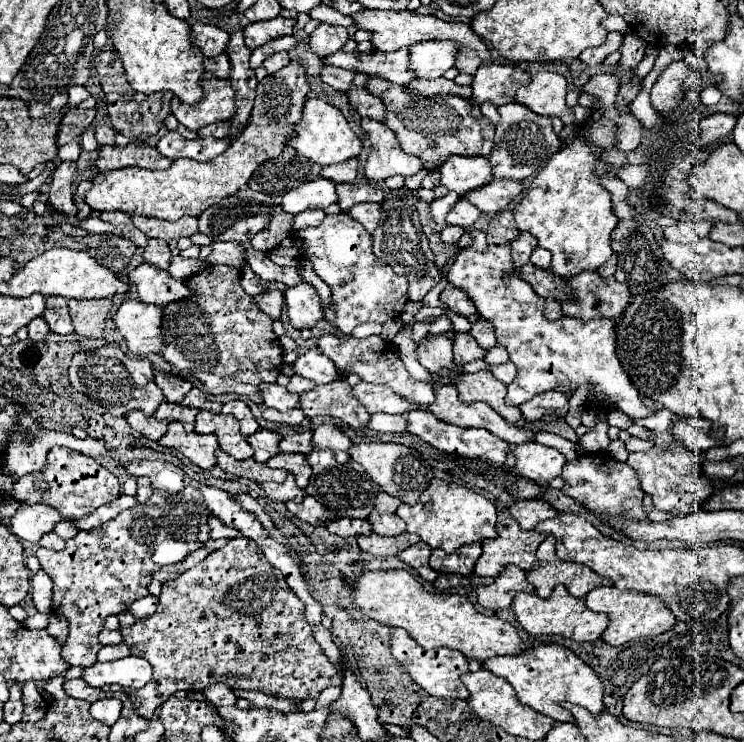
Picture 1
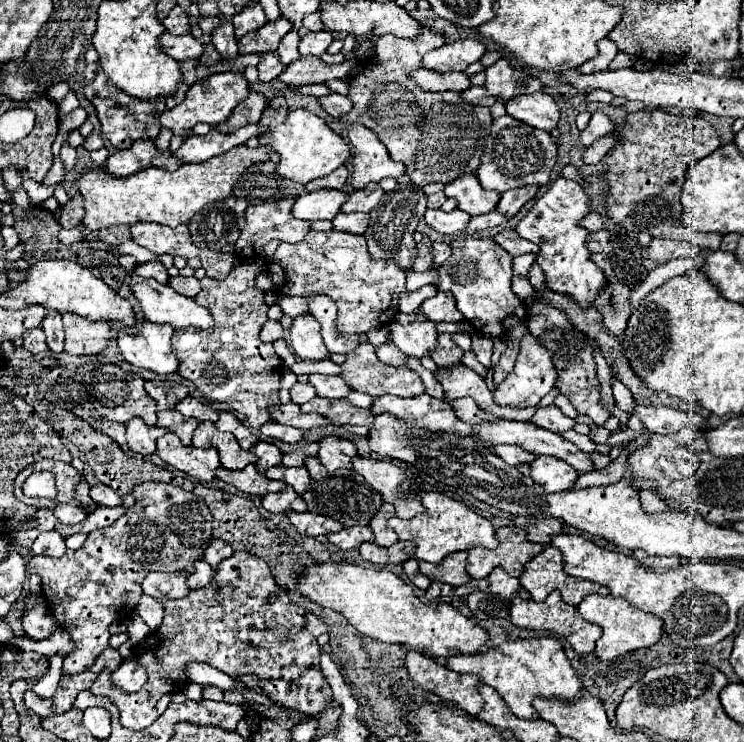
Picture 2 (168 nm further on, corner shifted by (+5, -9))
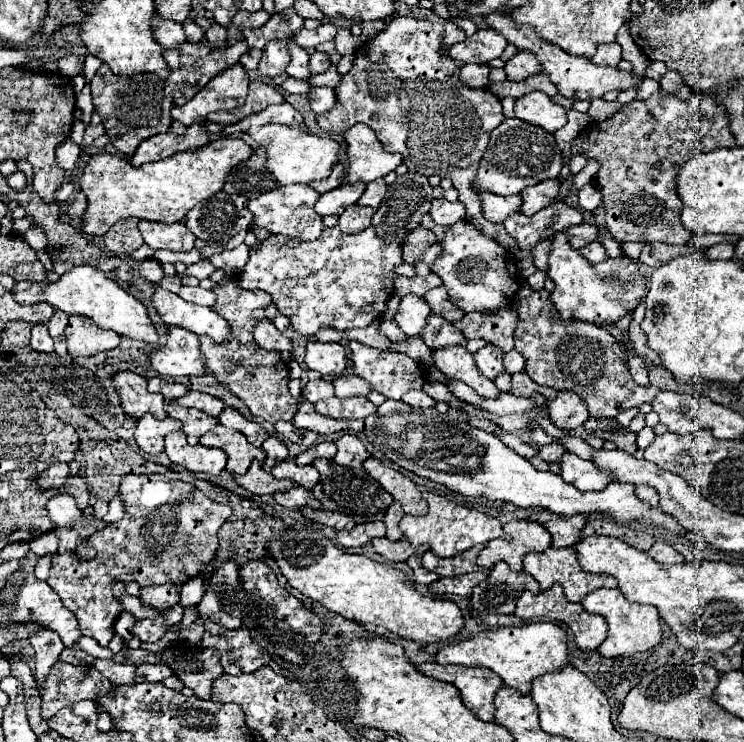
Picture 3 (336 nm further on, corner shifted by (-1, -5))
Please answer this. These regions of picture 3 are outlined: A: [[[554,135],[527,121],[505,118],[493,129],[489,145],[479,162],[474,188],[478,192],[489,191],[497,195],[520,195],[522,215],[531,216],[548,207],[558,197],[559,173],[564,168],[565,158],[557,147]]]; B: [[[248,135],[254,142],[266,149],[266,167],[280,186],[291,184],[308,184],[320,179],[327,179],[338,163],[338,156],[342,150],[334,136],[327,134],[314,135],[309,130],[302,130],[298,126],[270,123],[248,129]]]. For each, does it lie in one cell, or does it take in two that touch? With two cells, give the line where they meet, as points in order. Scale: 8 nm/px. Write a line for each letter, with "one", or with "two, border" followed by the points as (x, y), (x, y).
A: two, border (557, 179), (547, 178), (541, 180), (537, 184), (523, 188), (518, 194)
B: one

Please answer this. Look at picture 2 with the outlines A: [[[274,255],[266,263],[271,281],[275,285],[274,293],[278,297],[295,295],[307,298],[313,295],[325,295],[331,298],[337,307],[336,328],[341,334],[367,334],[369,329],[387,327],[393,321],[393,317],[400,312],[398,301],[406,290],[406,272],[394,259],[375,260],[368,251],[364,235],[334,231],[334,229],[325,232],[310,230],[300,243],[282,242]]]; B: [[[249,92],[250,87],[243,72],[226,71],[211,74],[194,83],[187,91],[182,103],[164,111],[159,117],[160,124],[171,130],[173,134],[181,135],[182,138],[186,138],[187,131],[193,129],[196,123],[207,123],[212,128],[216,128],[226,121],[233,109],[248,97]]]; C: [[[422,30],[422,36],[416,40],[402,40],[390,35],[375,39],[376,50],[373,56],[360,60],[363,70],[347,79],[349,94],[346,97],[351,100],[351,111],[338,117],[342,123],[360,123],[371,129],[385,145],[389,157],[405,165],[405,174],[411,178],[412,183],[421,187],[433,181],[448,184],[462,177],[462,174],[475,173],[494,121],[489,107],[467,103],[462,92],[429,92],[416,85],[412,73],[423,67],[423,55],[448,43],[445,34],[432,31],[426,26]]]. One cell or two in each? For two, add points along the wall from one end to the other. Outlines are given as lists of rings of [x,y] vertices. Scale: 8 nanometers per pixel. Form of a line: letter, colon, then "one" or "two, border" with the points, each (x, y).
A: one
B: one
C: one

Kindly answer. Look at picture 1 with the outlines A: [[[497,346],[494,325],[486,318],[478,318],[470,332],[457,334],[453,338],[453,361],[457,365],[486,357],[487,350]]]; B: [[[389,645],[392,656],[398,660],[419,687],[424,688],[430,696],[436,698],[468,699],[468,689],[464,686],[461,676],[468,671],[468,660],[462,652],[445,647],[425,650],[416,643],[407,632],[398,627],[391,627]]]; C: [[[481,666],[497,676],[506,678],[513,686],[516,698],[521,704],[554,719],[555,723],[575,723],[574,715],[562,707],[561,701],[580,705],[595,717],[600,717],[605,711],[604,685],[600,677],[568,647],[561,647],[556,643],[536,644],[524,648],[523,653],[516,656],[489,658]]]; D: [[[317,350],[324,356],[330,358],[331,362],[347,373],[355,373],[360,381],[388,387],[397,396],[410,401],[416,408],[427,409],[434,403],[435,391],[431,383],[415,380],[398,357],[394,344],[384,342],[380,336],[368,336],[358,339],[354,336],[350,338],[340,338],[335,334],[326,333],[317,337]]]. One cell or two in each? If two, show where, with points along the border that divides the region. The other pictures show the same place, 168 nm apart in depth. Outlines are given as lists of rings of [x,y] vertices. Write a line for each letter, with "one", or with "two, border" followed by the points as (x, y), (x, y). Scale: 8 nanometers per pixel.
A: two, border (467, 333), (477, 341), (486, 350)
B: one
C: one
D: one

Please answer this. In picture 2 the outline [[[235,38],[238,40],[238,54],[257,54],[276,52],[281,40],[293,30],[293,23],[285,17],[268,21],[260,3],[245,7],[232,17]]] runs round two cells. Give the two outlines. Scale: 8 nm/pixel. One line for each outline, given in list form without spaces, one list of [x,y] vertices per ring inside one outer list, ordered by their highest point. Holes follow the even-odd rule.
[[[257,2],[256,5],[246,6],[243,11],[233,16],[230,25],[234,26],[235,38],[239,40],[266,23],[268,23],[267,16],[265,16],[263,7]]]
[[[282,16],[276,21],[268,21],[263,27],[238,40],[238,54],[260,56],[266,52],[276,52],[283,37],[293,30],[293,27],[293,23]]]

